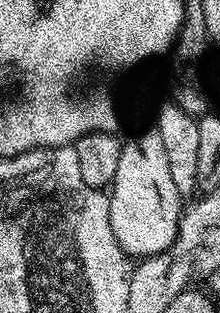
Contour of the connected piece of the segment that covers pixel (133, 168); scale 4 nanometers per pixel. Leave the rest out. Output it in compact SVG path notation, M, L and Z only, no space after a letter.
M140 131L133 141L125 140L120 150L118 171L114 171L114 179L108 193L110 207L110 227L114 239L118 241L125 254L132 259L143 259L166 251L175 241L176 232L182 214L182 198L178 187L174 187L174 178L170 176L170 162L166 159L166 150L162 148L162 139Z

